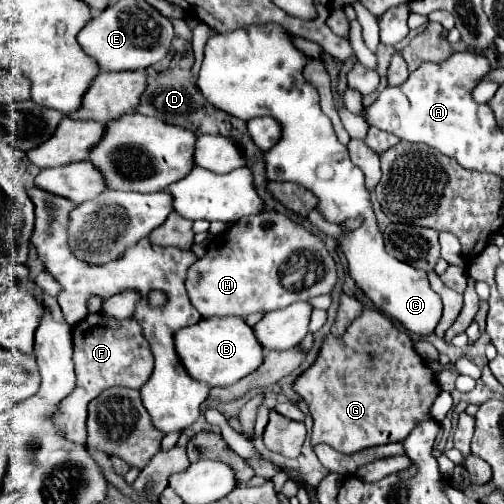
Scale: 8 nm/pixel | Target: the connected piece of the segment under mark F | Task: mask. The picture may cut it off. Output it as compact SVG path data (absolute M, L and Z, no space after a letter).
M89 313L81 323L73 325L73 361L77 385L55 411L55 427L79 445L87 445L87 405L105 389L129 387L141 389L153 371L153 351L143 335L143 327L135 319L115 319L105 313Z

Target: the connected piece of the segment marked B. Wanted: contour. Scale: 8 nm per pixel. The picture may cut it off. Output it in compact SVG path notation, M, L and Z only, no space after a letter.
M211 317L179 329L175 333L175 349L187 375L209 387L229 387L255 371L263 361L263 349L255 339L253 329L241 317Z

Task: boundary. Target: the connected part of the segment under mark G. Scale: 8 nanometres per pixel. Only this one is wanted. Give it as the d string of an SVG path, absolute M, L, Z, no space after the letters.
M365 305L363 313L355 319L355 323L351 323L351 327L347 327L345 335L327 335L323 339L315 363L293 381L293 391L307 401L315 419L311 433L313 445L327 443L341 453L357 453L375 445L401 443L407 439L411 429L415 429L415 423L433 419L431 405L441 393L441 387L431 367L427 367L425 359L417 353L409 333L395 327L379 311Z

